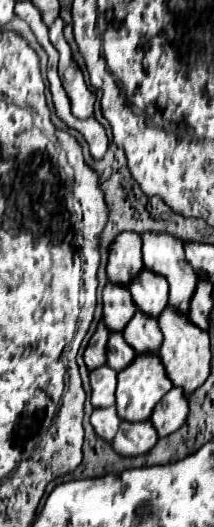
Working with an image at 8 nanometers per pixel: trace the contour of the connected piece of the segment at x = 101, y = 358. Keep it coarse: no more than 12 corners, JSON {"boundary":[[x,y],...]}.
{"boundary":[[101,321],[85,349],[89,371],[107,363],[105,323]]}

